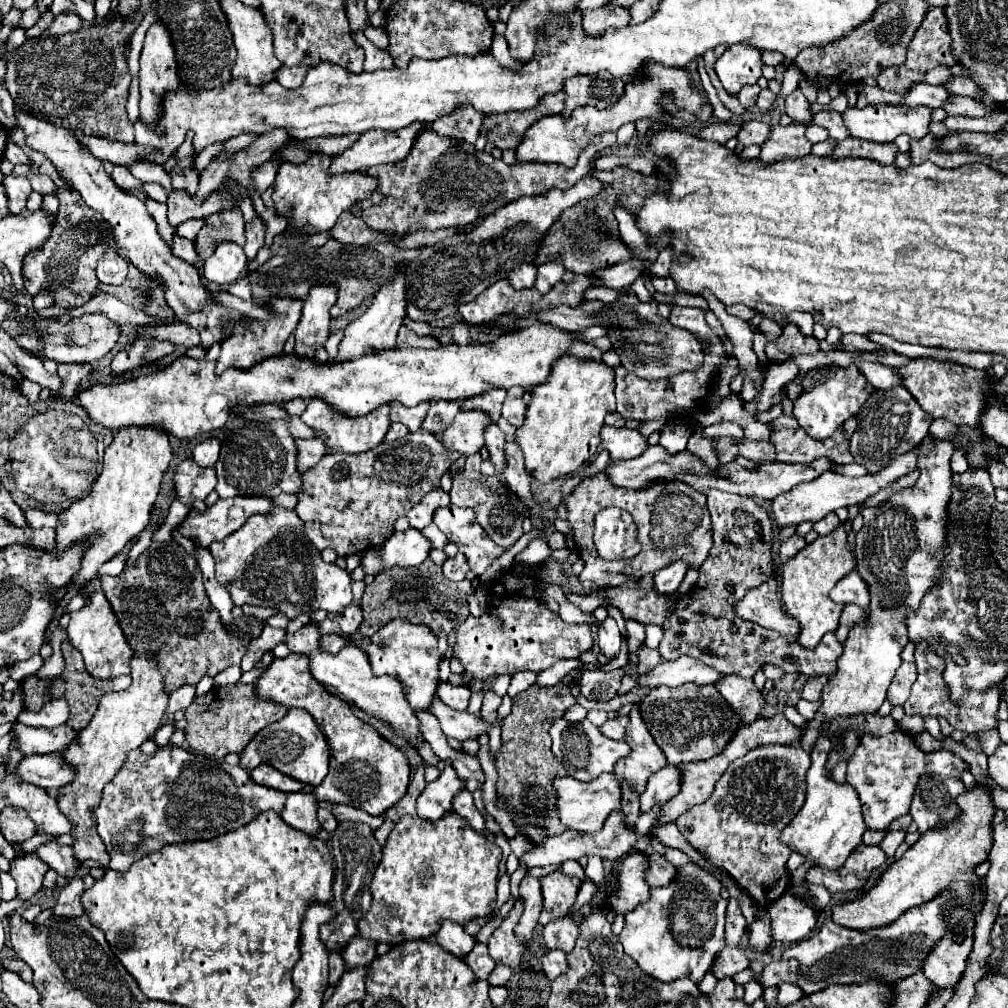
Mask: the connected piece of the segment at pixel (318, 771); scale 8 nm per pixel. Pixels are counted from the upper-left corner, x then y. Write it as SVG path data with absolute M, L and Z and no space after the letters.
M289 709L289 713L281 721L261 729L261 733L257 733L249 741L249 745L239 755L239 765L243 769L251 771L255 767L259 767L263 761L287 777L293 777L305 785L317 787L327 777L329 757L331 757L331 753L329 753L327 739L321 733L321 729L317 727L317 723L313 721L313 717L309 713L305 713L303 709Z

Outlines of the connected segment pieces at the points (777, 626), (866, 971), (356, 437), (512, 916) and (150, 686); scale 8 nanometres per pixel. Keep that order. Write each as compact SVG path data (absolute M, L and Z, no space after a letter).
M769 579L761 587L749 591L739 603L737 603L737 615L745 621L753 621L761 627L779 631L783 635L799 635L799 621L789 617L781 609L781 601L777 597L777 583L775 579Z
M943 893L939 899L909 909L891 925L863 933L839 927L831 919L825 919L815 935L785 949L783 959L799 961L795 985L801 987L803 995L817 993L833 983L849 985L867 979L895 983L899 979L905 979L921 971L929 949L933 949L933 945L945 935L945 931L941 931L941 923L945 919L947 907L949 907L949 895Z
M309 401L301 419L307 427L325 433L327 453L363 453L377 447L383 441L389 429L389 405L383 405L373 413L367 413L363 419L357 417L357 421L349 421L349 417L337 417L337 413L329 413L329 409L321 405L321 401Z
M521 899L515 901L513 909L509 911L509 915L503 919L501 927L495 929L495 933L489 937L489 955L495 963L503 963L507 967L511 967L513 971L519 967L523 951L521 945L517 945L517 939L513 937L513 927L517 925L521 917Z
M151 653L133 655L131 679L133 683L127 689L119 693L107 693L101 697L93 719L77 737L81 745L65 753L65 761L69 761L69 765L73 765L77 773L73 783L61 789L63 795L59 799L59 809L71 821L71 833L79 841L79 863L87 859L101 861L101 865L109 863L109 853L95 831L97 825L93 813L97 809L97 801L101 801L101 791L113 779L113 773L117 773L117 769L123 765L125 755L137 749L147 739L151 739L165 715L169 695L165 693L165 679L159 673L157 659Z

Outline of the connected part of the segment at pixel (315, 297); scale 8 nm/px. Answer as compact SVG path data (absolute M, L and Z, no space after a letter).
M315 285L303 299L303 313L295 329L295 355L313 357L315 347L323 347L329 337L329 309L337 301L337 287Z

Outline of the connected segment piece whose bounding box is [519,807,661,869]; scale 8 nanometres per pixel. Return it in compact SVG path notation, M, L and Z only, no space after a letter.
M661 807L651 809L649 813L639 815L635 831L631 831L631 829L627 829L623 825L621 813L613 813L613 817L609 817L609 821L605 823L605 827L601 831L597 831L597 833L581 833L581 831L569 829L569 831L557 835L557 837L547 837L541 843L535 843L535 847L531 851L527 851L525 855L521 855L519 857L519 865L523 865L527 869L531 869L531 867L547 867L547 865L561 867L561 863L565 863L567 859L579 861L581 857L593 857L593 855L601 857L603 861L617 861L617 859L621 859L623 855L627 855L633 849L633 845L635 845L635 841L637 841L639 835L649 835L651 829L659 825L657 823L659 811L661 811Z

